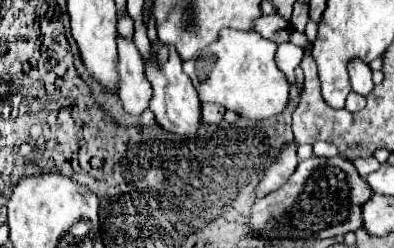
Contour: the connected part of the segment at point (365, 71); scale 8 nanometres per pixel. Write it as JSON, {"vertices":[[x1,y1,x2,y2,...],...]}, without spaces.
{"vertices":[[351,62,349,66,349,76,351,76,351,84,353,84,353,92,361,94,361,96,369,96,369,92,373,90,373,82,371,82,371,68,363,62]]}

